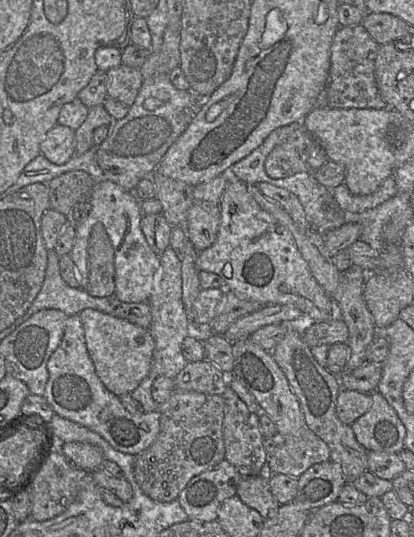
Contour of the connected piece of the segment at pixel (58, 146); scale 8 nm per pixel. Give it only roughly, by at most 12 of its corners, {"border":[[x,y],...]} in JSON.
{"border":[[56,124],[40,153],[56,165],[75,155],[75,131]]}

